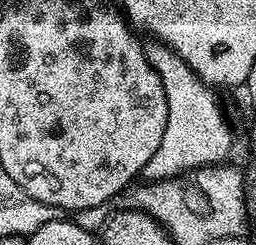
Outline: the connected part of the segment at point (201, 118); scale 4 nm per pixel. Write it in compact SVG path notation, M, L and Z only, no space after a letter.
M150 41L144 45L147 62L159 74L163 82L163 94L167 94L167 130L163 130L163 142L159 142L159 150L155 150L151 162L147 162L143 176L146 181L167 180L193 172L204 165L220 165L230 158L229 151L233 148L233 132L229 129L229 120L216 100L214 89L202 83L201 79L171 50L160 41Z

